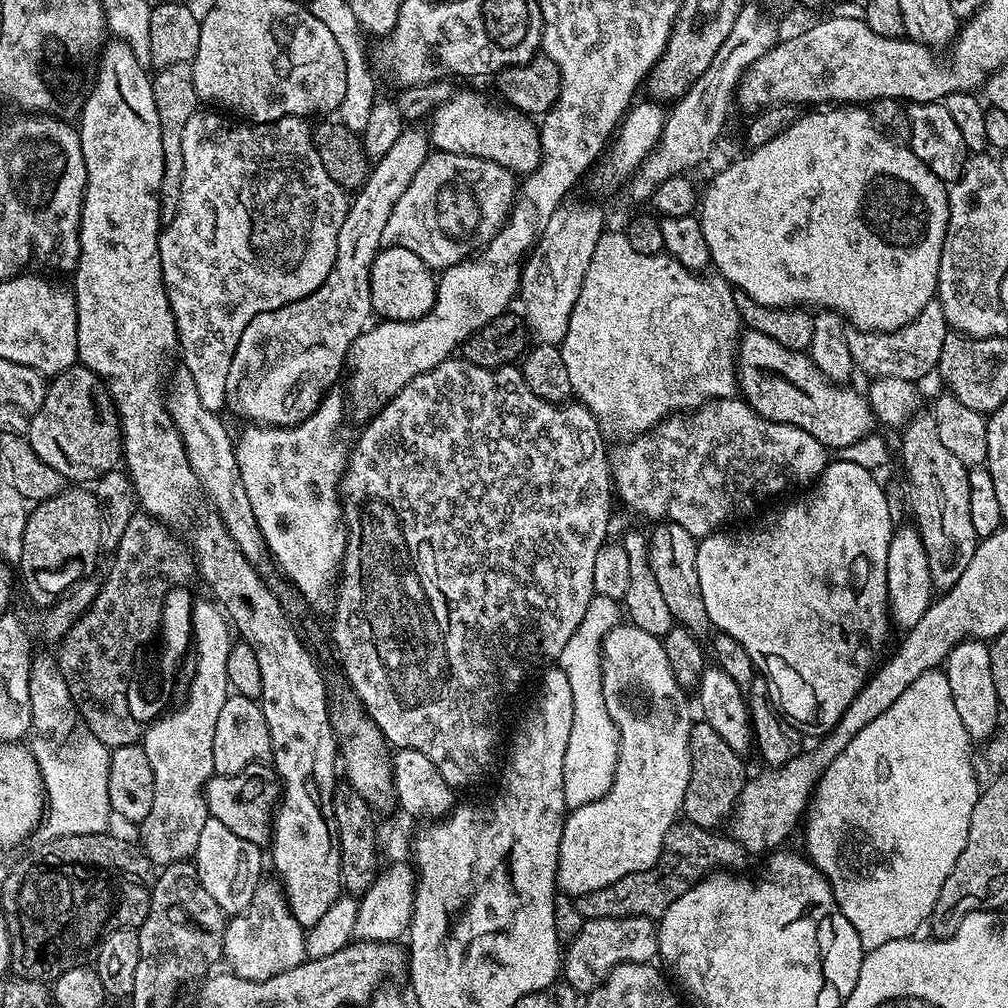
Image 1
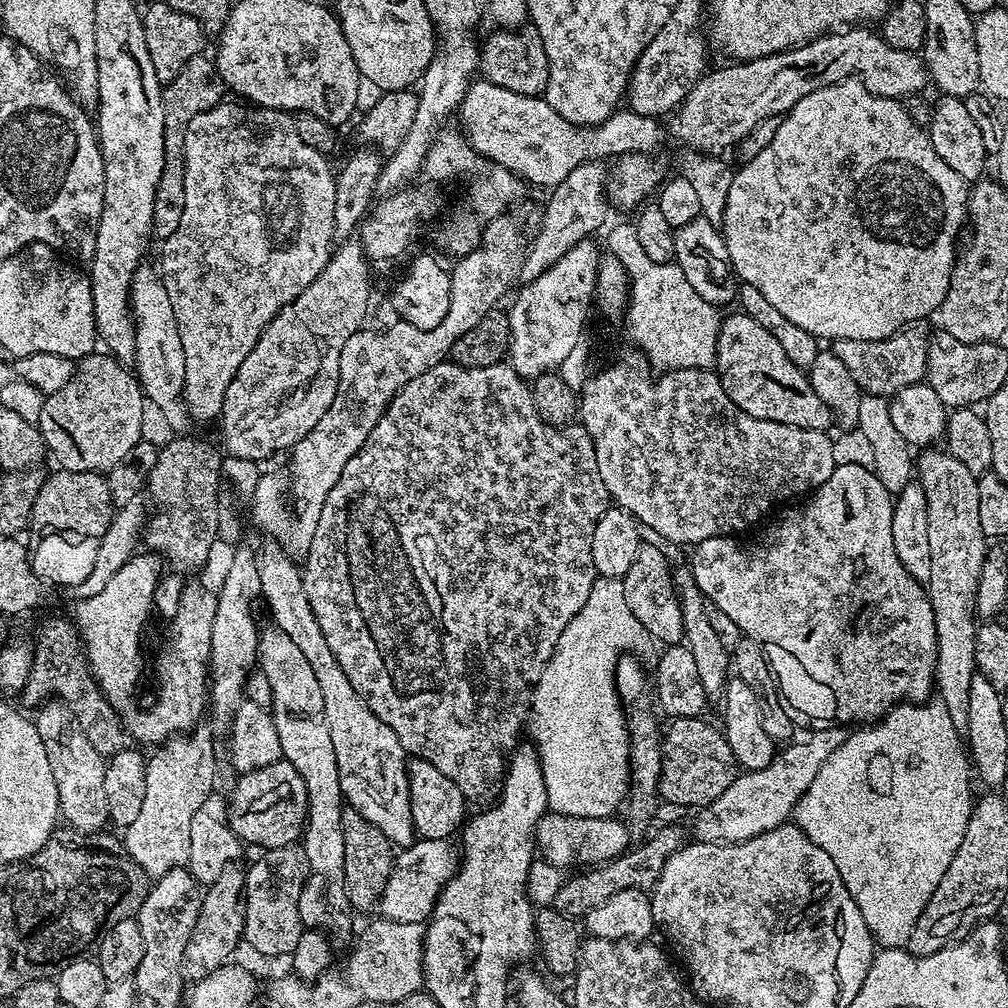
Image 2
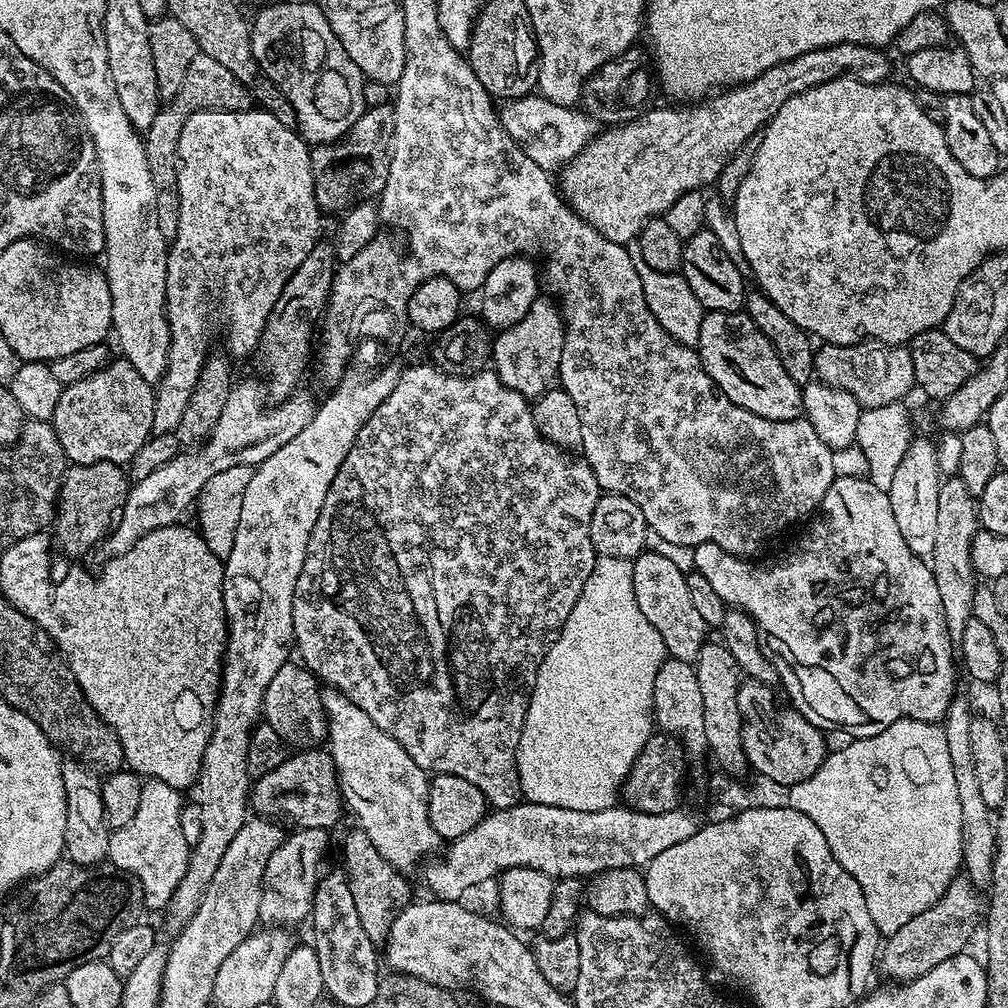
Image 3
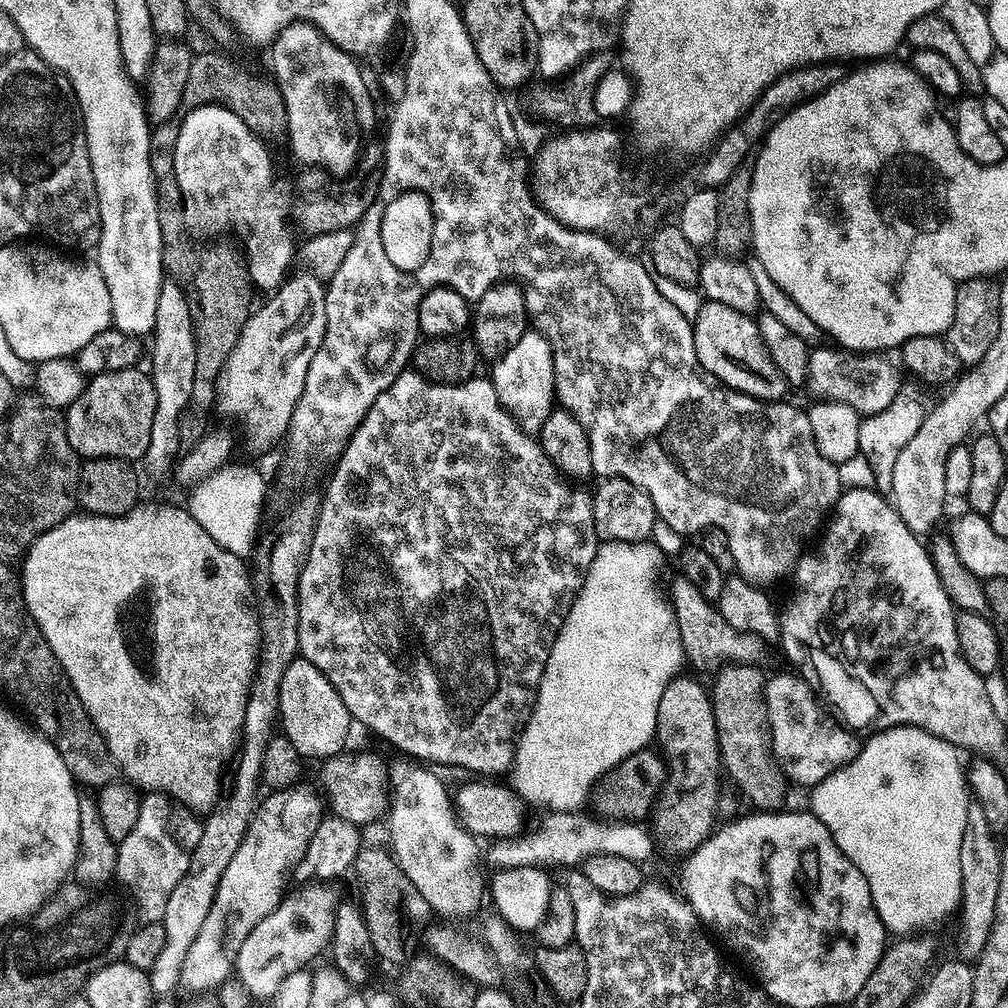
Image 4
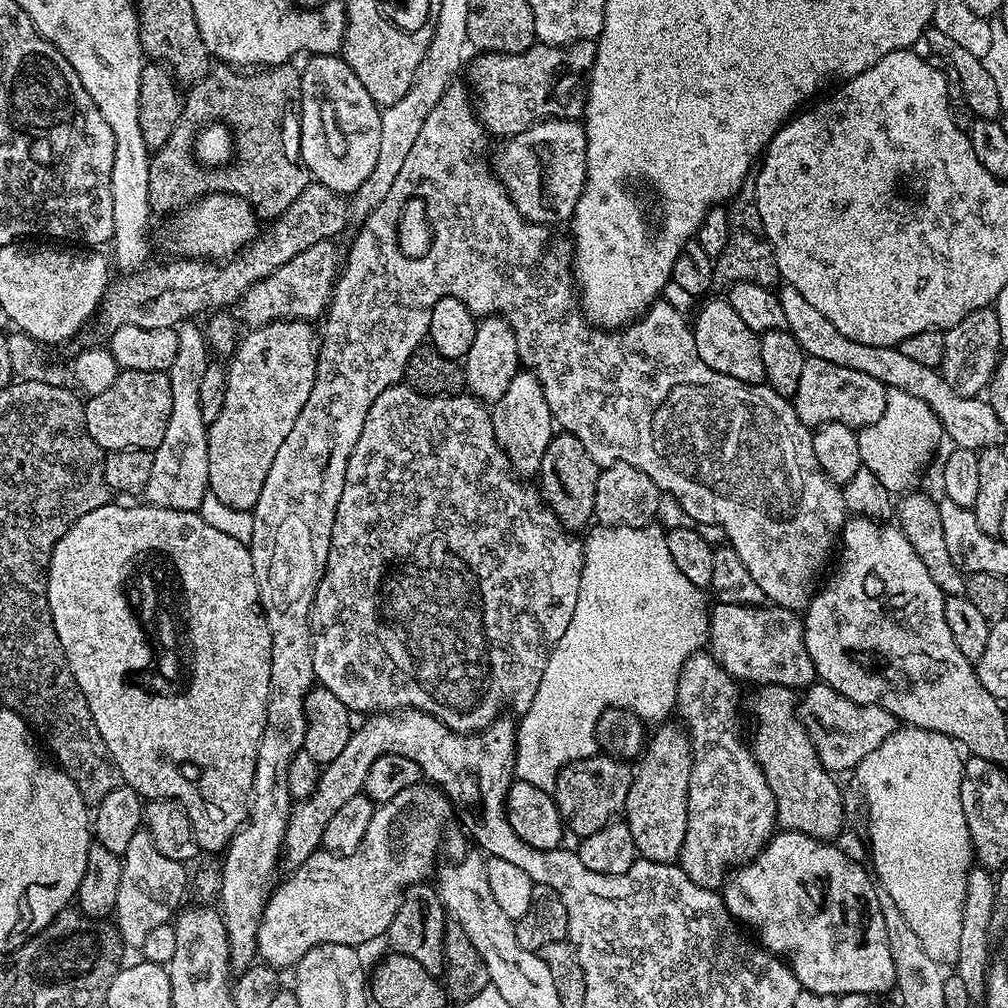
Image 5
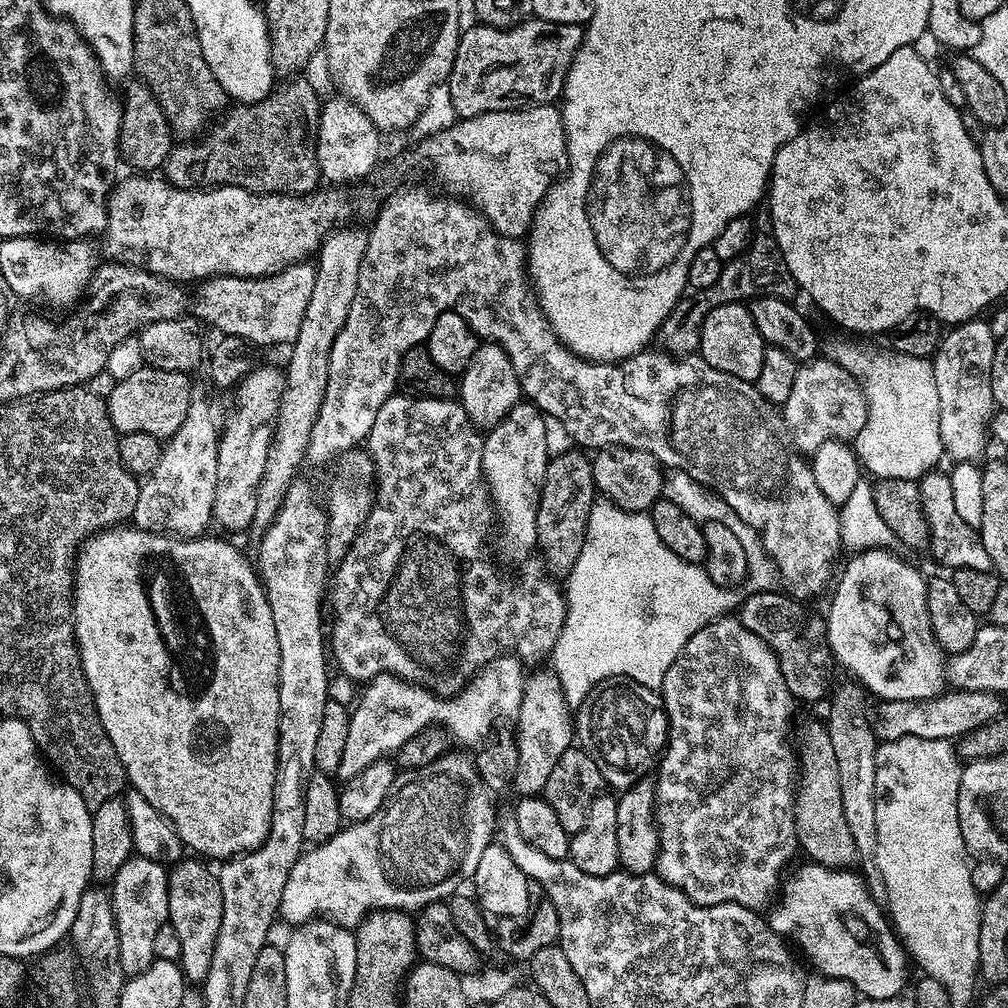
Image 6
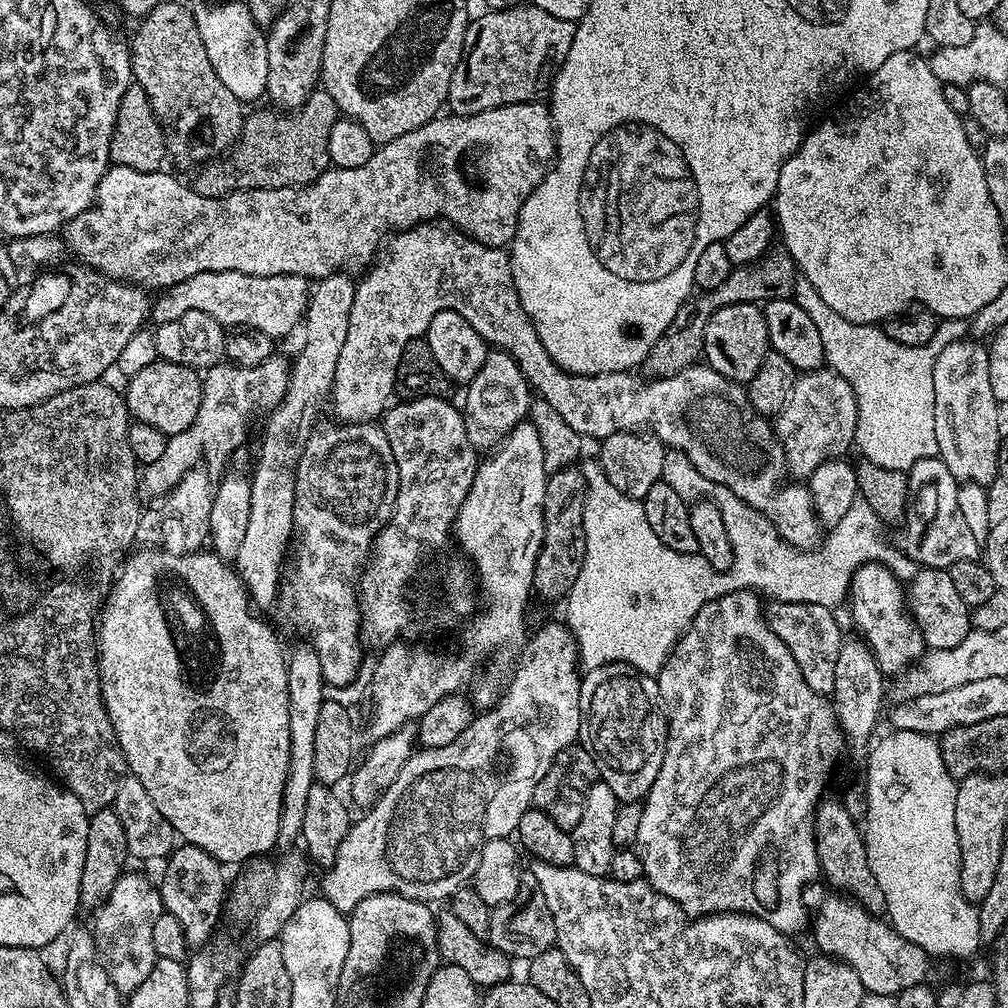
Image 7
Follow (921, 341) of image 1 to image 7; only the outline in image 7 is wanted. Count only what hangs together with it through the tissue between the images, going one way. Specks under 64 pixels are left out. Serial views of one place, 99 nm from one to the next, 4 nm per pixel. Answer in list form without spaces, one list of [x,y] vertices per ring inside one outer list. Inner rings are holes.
[[[827,366],[813,372],[797,375],[796,385],[786,402],[786,406],[774,420],[776,437],[780,439],[780,445],[784,447],[788,471],[796,478],[812,476],[814,470],[818,470],[818,466],[822,466],[822,462],[843,457],[845,455],[844,451],[848,447],[851,449],[856,443],[857,426],[858,402],[854,390],[850,386],[850,382],[846,382],[846,378],[842,378]]]

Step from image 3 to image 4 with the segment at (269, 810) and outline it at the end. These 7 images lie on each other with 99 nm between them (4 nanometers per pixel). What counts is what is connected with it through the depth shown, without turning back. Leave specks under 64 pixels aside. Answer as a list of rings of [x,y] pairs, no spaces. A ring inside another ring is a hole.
[[[360,752],[357,756],[348,757],[348,754],[339,756],[329,756],[323,761],[324,768],[324,786],[326,791],[326,800],[330,805],[331,811],[337,816],[345,816],[350,822],[358,826],[372,824],[380,815],[382,817],[390,808],[390,776],[388,780],[388,764],[376,752]]]

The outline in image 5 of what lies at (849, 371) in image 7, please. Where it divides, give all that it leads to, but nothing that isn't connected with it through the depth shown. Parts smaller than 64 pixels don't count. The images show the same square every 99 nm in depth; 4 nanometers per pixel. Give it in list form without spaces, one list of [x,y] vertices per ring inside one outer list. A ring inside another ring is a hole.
[[[894,388],[886,398],[882,418],[859,429],[860,463],[882,482],[888,492],[903,494],[913,487],[916,471],[931,458],[932,451],[939,446],[940,440],[942,441],[942,429],[934,410],[930,410],[922,398]]]

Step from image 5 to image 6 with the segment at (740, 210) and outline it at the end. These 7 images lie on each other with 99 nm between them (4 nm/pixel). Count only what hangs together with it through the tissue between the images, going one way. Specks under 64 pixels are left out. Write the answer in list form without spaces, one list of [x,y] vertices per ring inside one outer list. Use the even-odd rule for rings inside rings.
[[[761,214],[754,220],[754,231],[748,244],[734,259],[725,263],[722,274],[718,274],[718,282],[714,286],[695,289],[691,294],[680,297],[680,301],[670,310],[670,314],[660,323],[658,340],[663,347],[677,355],[692,354],[699,349],[702,322],[706,322],[706,314],[718,306],[748,302],[753,297],[782,298],[795,301],[798,289],[794,282],[794,274],[790,274],[790,266],[786,266],[786,258],[782,258],[782,250],[778,250],[778,242],[772,233],[772,222],[767,215]]]

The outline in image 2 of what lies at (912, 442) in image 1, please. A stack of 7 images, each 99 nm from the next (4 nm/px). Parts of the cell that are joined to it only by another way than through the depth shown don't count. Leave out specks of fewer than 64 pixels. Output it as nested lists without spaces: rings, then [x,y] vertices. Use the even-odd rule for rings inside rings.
[[[924,450],[919,453],[918,459],[914,464],[914,472],[918,477],[920,489],[926,496],[926,535],[930,538],[930,578],[926,581],[926,591],[928,593],[928,601],[934,610],[934,626],[936,627],[936,679],[934,681],[935,691],[938,693],[939,699],[943,700],[946,710],[950,710],[950,722],[954,722],[954,726],[962,734],[968,730],[968,714],[970,712],[970,682],[973,676],[977,675],[976,659],[974,658],[974,638],[976,637],[976,629],[978,627],[978,615],[976,611],[976,591],[979,584],[979,572],[982,570],[985,556],[990,551],[989,541],[984,535],[982,526],[978,519],[978,478],[970,470],[966,470],[966,466],[962,466],[962,462],[958,462],[958,458],[954,458],[947,450]]]

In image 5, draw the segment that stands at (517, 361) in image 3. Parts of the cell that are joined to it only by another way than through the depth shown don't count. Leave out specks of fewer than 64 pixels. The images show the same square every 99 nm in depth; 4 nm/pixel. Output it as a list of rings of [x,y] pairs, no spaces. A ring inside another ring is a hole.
[[[527,370],[517,371],[510,382],[506,394],[491,405],[494,438],[508,455],[513,469],[521,477],[532,478],[539,473],[542,454],[546,454],[546,446],[554,435],[554,421],[550,406],[546,406],[546,394],[542,394],[542,386],[534,373]]]

